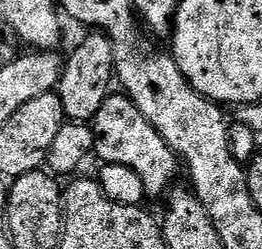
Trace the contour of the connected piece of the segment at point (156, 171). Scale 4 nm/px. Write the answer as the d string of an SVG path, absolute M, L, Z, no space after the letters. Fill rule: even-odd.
M114 92L100 104L100 112L96 112L92 123L94 132L94 154L102 164L124 164L124 168L132 168L140 180L144 180L144 188L151 199L161 199L175 185L174 177L180 174L180 159L168 148L164 136L140 116L140 108L132 104L125 93Z

